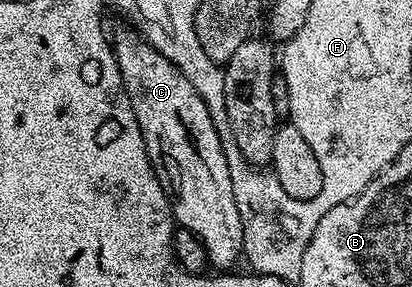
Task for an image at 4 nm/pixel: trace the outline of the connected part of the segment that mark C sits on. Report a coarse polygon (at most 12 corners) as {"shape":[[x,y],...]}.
{"shape":[[134,29],[123,88],[171,214],[208,264],[243,255],[237,184],[205,101]]}

